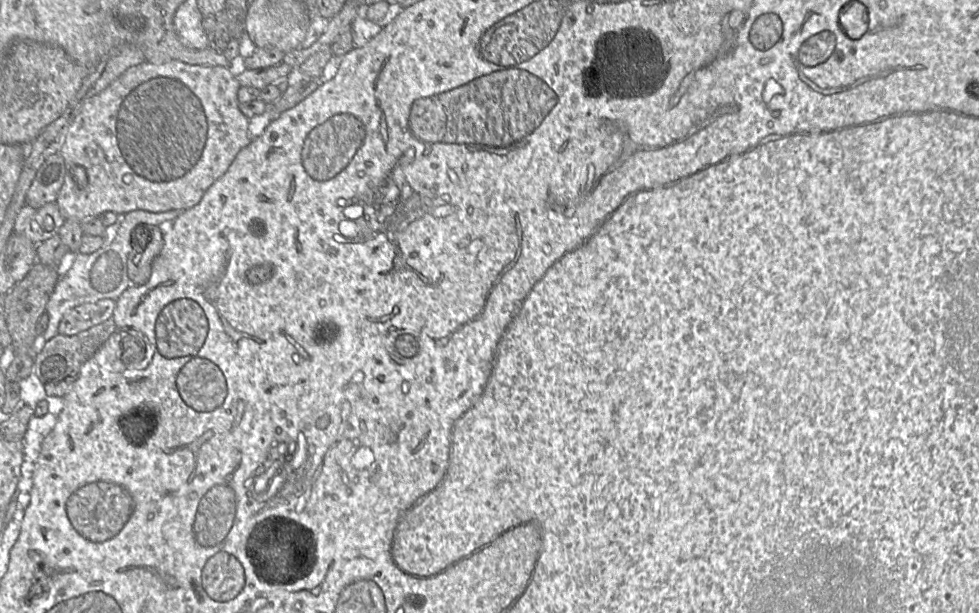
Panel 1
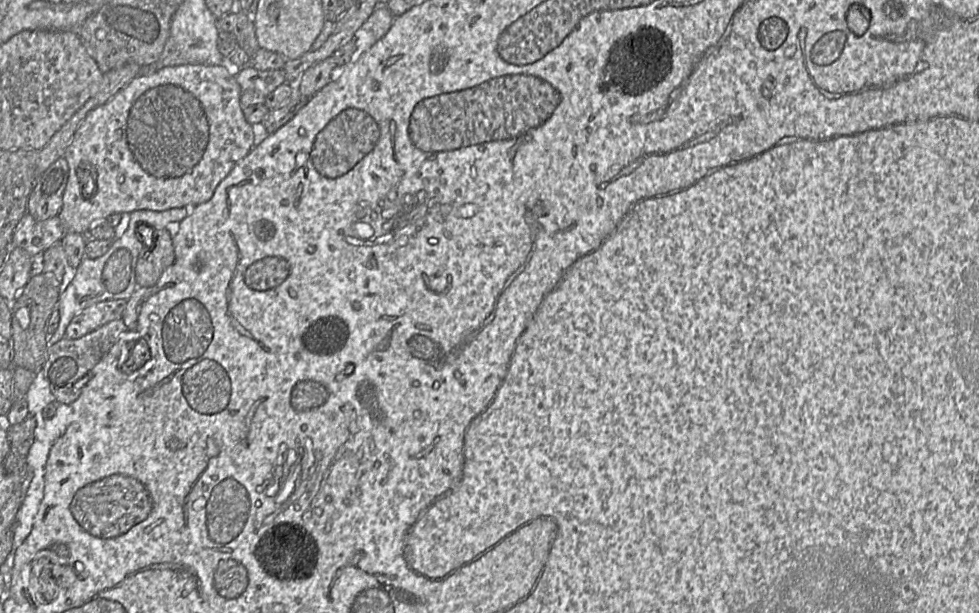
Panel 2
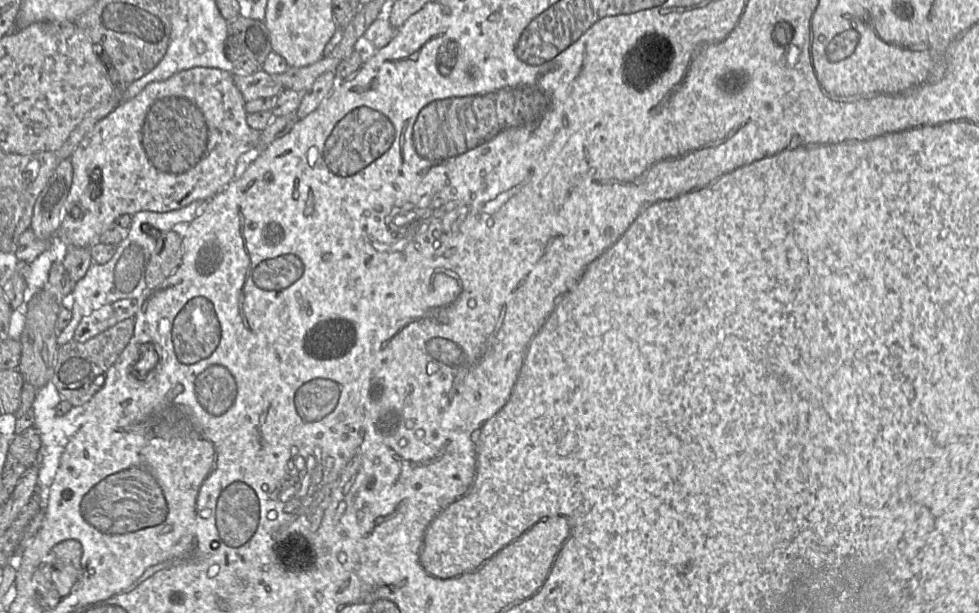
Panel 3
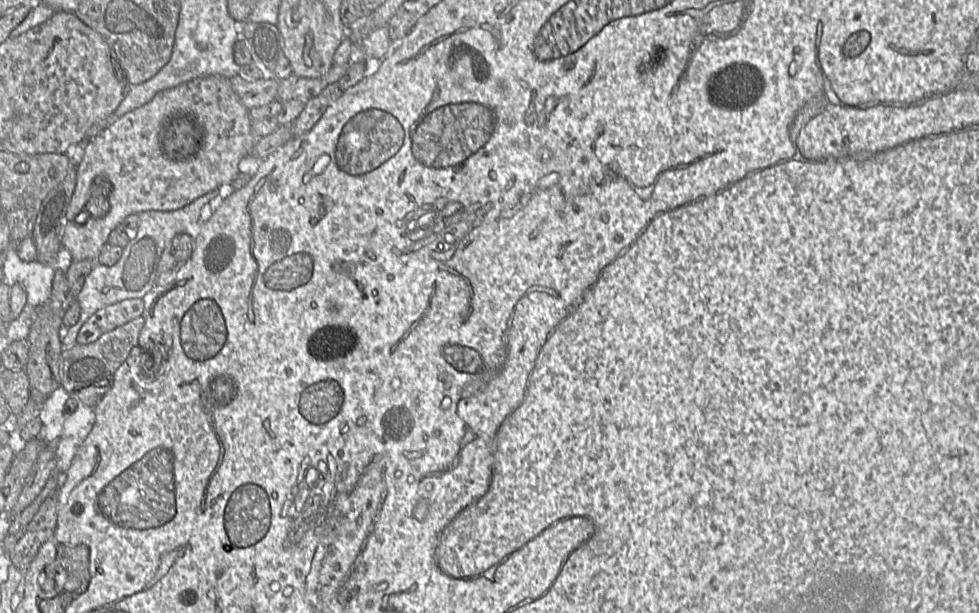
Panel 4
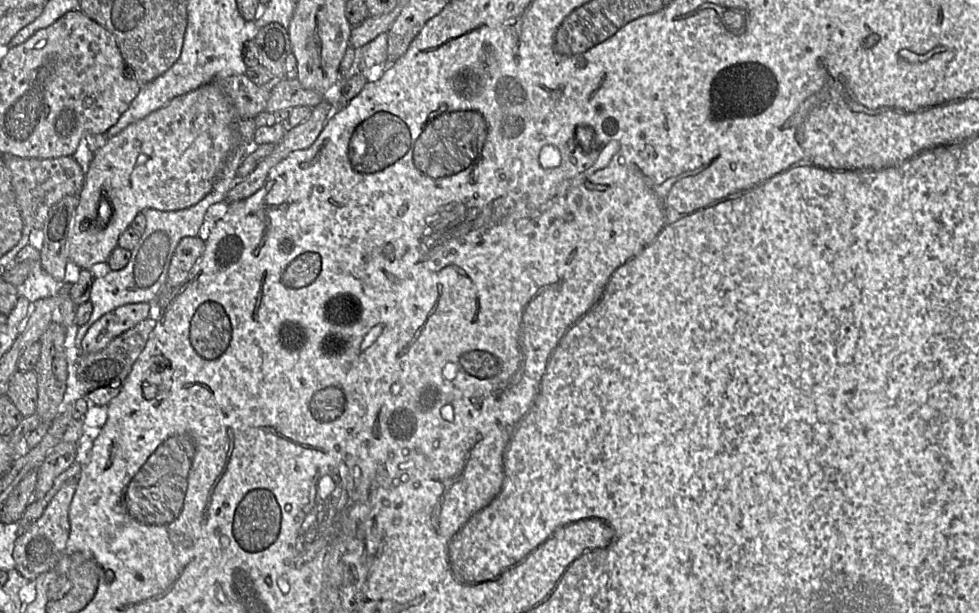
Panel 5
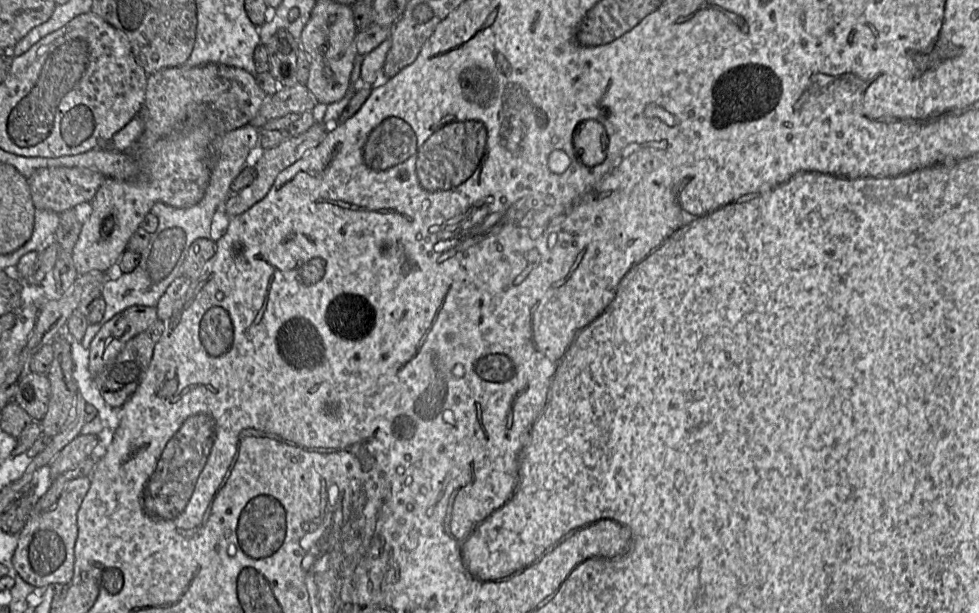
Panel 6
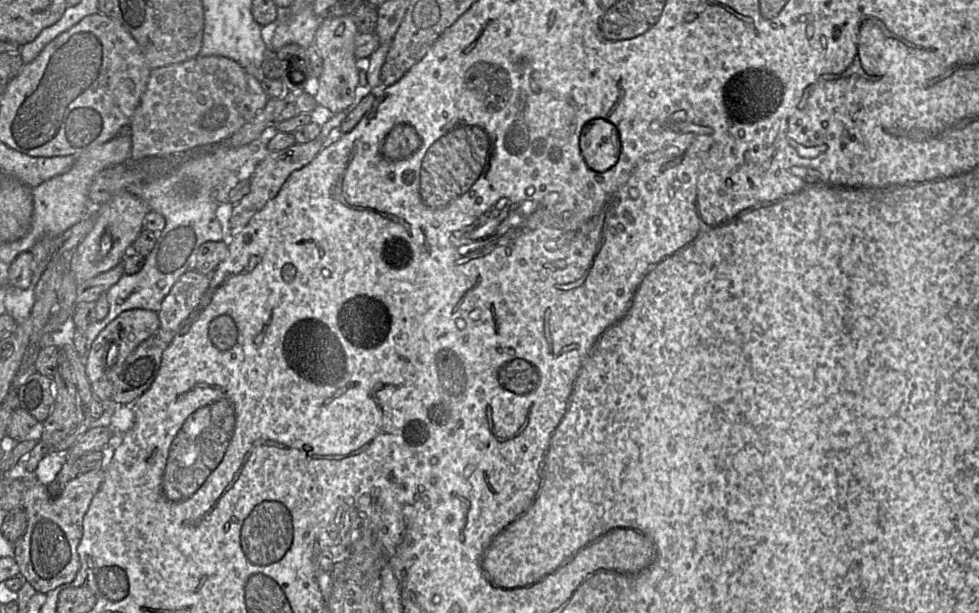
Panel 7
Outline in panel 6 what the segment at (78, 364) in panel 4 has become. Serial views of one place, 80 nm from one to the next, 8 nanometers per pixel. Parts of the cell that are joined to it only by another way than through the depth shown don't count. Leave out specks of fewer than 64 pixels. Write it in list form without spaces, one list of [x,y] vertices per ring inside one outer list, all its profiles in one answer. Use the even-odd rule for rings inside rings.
[[[156,320],[145,331],[127,341],[123,349],[112,361],[101,367],[94,375],[91,375],[94,385],[109,406],[122,407],[135,392],[148,370],[154,347],[163,331],[164,323]]]

